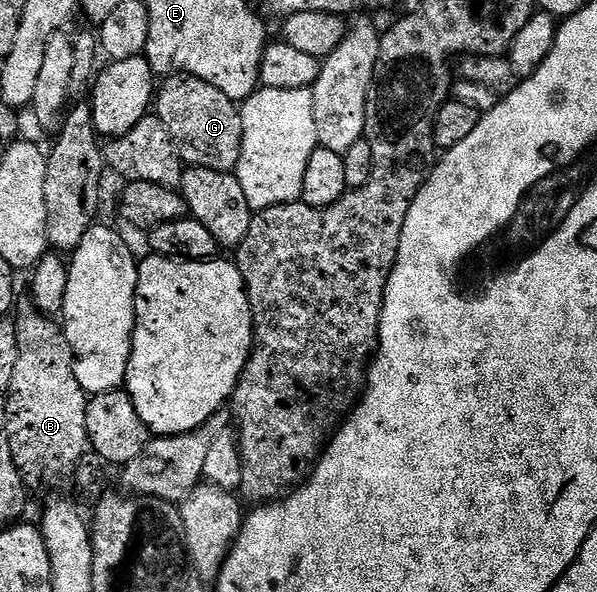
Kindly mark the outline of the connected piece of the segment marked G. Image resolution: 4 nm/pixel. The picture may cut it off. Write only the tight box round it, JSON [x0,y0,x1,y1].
[155,75,243,172]

